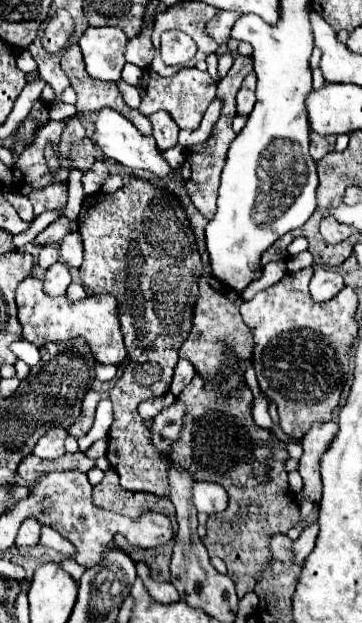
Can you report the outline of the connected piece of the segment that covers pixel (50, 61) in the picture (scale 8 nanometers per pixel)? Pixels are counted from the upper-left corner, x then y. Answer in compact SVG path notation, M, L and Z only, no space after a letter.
M45 24L41 25L38 30L37 37L35 40L27 47L27 50L33 54L37 66L39 66L39 74L41 78L53 86L55 94L61 96L63 88L69 86L69 80L65 76L65 72L61 70L61 54L47 54L44 50L40 38L43 35Z

